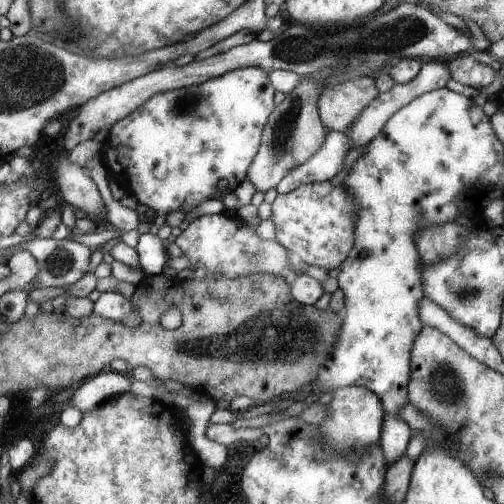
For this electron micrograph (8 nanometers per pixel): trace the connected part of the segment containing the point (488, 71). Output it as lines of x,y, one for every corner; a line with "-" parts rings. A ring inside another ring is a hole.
472,50
459,54
457,58
447,64
451,72
451,78
460,82
460,84
475,89
490,85
494,80
495,70
490,65
480,63
470,55
472,55

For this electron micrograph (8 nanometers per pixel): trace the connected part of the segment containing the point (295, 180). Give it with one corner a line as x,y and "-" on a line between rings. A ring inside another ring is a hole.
329,131
320,150
280,180
277,192
285,195
299,186
330,180
348,154
350,149
347,146
346,133

